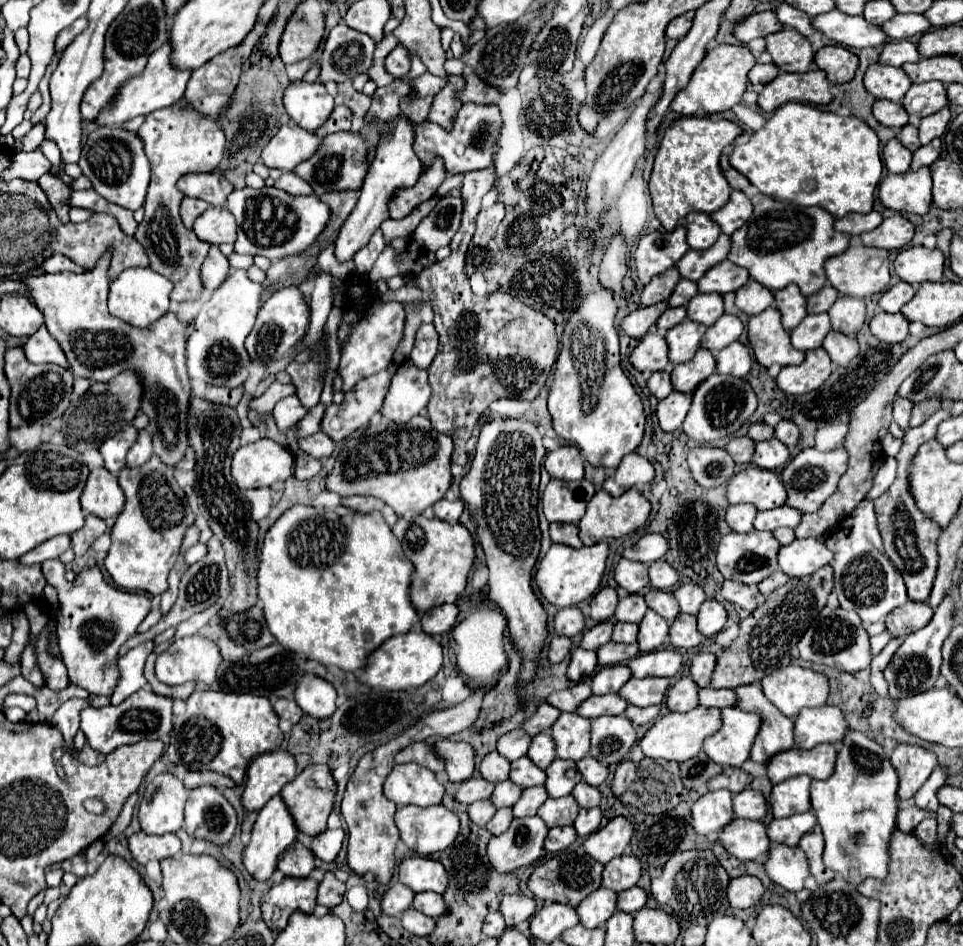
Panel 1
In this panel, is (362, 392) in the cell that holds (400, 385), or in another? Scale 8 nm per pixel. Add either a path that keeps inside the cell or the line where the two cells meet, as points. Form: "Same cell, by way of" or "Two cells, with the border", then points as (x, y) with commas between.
Two cells, with the border (379, 415), (389, 390), (391, 379), (397, 372), (398, 366)

